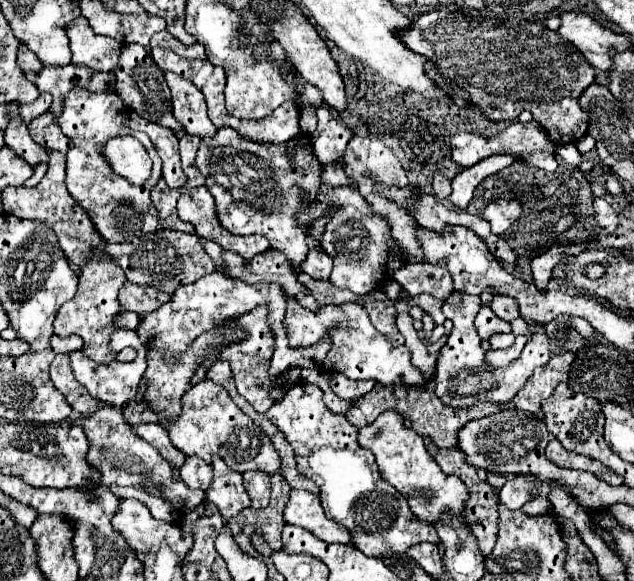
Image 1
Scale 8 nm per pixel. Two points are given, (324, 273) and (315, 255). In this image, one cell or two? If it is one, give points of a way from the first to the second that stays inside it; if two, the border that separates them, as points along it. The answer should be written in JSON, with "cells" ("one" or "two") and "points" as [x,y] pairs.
{"cells":"one","points":[[326,267],[319,265]]}

